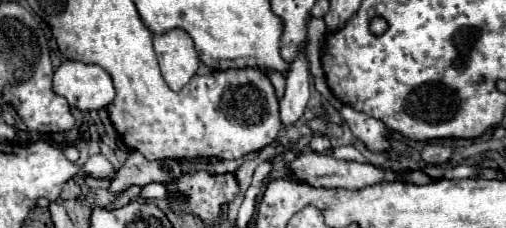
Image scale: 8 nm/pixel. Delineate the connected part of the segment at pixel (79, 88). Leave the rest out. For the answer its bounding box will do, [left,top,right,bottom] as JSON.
[53,61,115,111]

